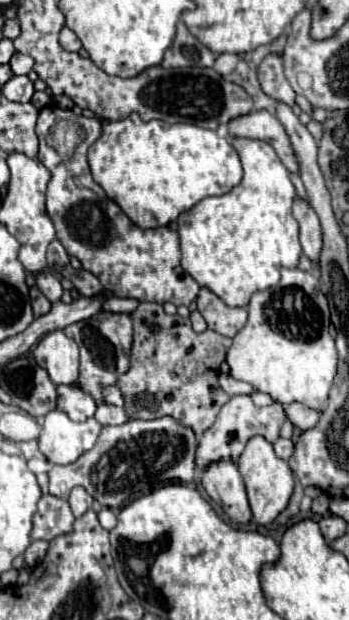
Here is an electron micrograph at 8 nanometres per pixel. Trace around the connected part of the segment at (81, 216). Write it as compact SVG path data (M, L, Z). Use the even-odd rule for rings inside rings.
M44 107L38 117L36 133L40 139L38 159L48 167L50 181L46 189L46 211L54 223L56 239L64 245L68 255L76 257L86 271L96 275L104 289L112 291L116 297L136 297L140 301L154 303L174 303L174 305L190 305L200 285L180 267L180 241L178 233L168 227L156 229L140 229L136 227L122 209L106 197L104 189L92 179L86 151L100 137L102 123L90 117L76 117L72 111L64 111L58 107ZM72 117L86 129L86 139L80 143L76 153L70 159L62 159L52 147L46 145L46 135L50 125L56 119Z

